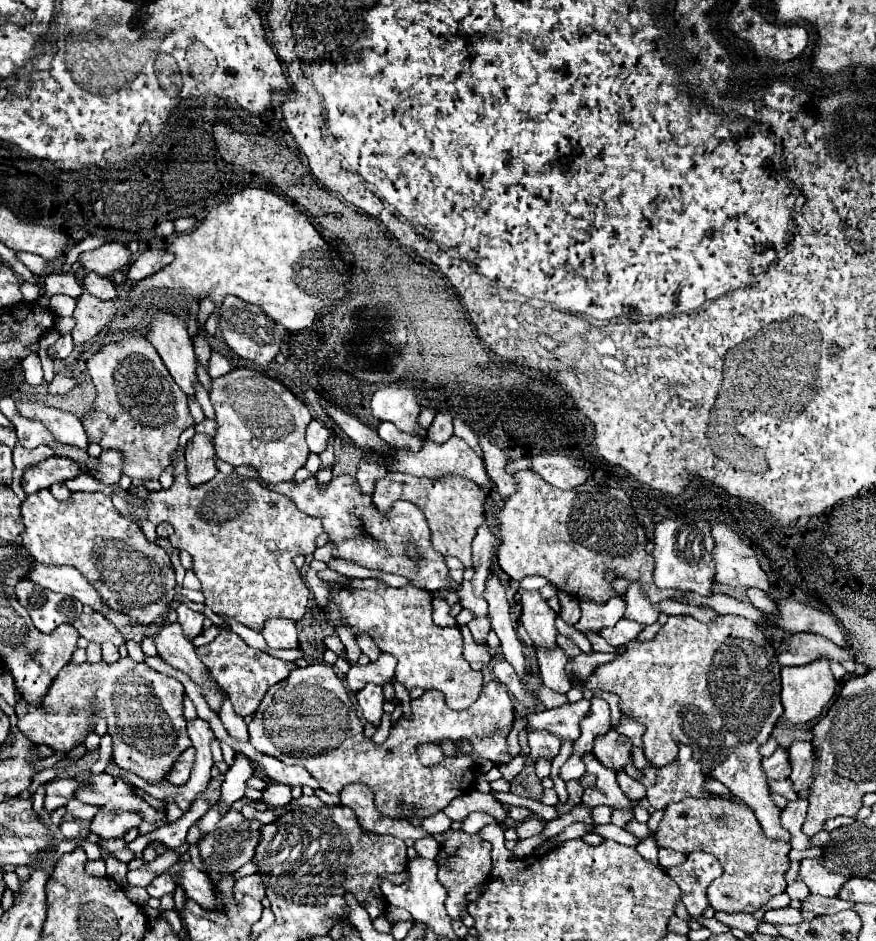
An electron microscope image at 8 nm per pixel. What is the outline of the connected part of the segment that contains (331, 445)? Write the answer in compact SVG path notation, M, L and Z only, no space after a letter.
M331 434L331 438L329 438L329 442L327 442L327 450L323 450L321 454L319 454L319 458L321 458L321 468L333 468L333 464L335 464L335 434Z

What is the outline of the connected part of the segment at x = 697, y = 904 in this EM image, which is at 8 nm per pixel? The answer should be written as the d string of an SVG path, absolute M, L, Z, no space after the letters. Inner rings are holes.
M701 850L689 852L687 860L681 866L667 868L667 874L681 888L681 898L691 918L701 918L709 908L705 890L717 876L721 876L721 872L723 866L711 854L705 854Z

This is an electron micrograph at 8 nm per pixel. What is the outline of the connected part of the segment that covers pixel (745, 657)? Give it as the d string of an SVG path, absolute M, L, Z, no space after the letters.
M669 616L667 624L655 634L653 640L649 640L649 642L637 642L637 640L633 640L631 644L625 646L623 654L619 654L611 664L603 664L601 668L597 668L597 670L587 678L585 684L587 684L587 688L591 688L591 690L603 688L603 690L607 690L607 692L617 694L617 696L621 698L619 708L621 708L625 714L629 714L631 718L639 720L639 722L647 728L645 736L643 736L643 742L645 742L645 756L647 756L649 762L653 762L653 764L663 764L663 766L665 766L665 764L669 764L669 762L675 760L675 756L677 756L677 742L691 746L695 758L697 758L697 760L701 762L701 766L703 766L703 772L707 772L707 776L711 776L711 778L723 782L741 802L745 802L745 804L755 812L755 816L757 816L757 820L759 820L759 824L761 824L761 828L763 828L763 832L765 832L767 838L791 842L791 834L781 826L781 820L779 820L781 808L771 800L771 792L769 792L767 782L765 782L765 772L761 770L761 754L759 754L759 746L771 736L771 730L775 728L779 716L783 714L781 696L779 696L779 694L781 694L779 670L781 670L781 666L779 666L779 662L777 662L777 656L775 656L773 646L767 642L765 634L757 628L757 624L755 624L753 620L747 620L747 618L741 618L741 616L723 616L719 622L703 624L703 622L699 622L699 620L691 618L691 616Z

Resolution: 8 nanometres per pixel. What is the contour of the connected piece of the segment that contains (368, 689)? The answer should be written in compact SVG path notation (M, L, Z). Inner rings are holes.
M365 684L365 688L361 688L357 692L357 702L363 710L363 718L375 726L379 726L381 722L381 714L383 714L383 690L377 684Z

